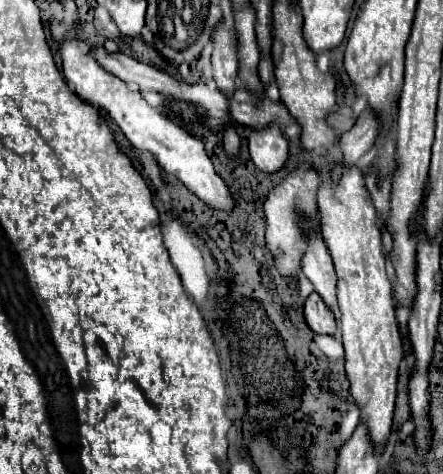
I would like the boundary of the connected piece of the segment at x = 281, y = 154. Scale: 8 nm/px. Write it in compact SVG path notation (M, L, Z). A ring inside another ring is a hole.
M271 124L265 130L255 130L249 136L249 154L259 170L263 172L279 170L289 156L287 140L281 134L279 126Z

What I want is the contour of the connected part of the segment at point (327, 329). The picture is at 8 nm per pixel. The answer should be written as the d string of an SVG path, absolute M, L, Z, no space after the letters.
M313 292L305 302L305 320L309 328L317 334L333 334L335 332L335 320L331 310L325 306L321 296Z

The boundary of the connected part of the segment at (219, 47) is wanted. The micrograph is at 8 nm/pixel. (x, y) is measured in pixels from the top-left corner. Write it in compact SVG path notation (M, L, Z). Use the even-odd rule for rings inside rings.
M219 22L215 32L213 32L213 56L211 56L211 64L213 64L213 80L217 82L217 90L221 90L223 94L233 94L235 90L235 76L239 70L239 60L233 52L231 40L233 40L233 32L225 22Z

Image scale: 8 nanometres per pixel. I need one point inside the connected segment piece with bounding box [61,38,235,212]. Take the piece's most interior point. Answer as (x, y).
(146, 128)

